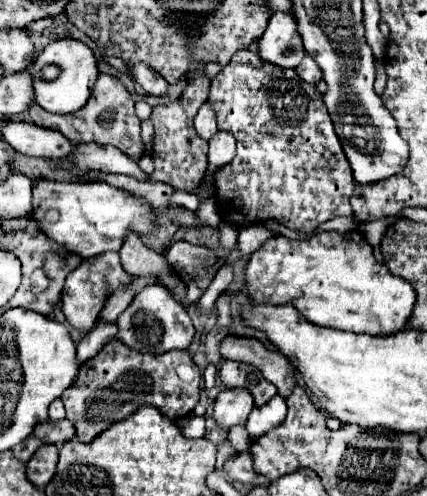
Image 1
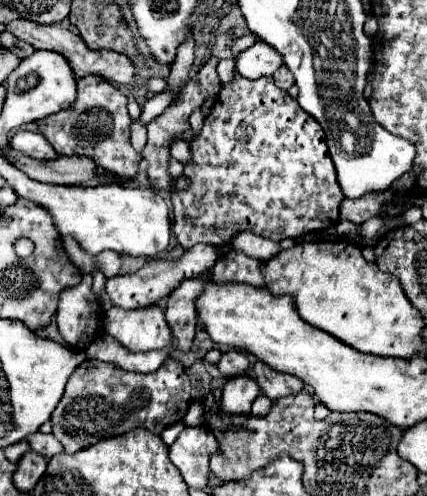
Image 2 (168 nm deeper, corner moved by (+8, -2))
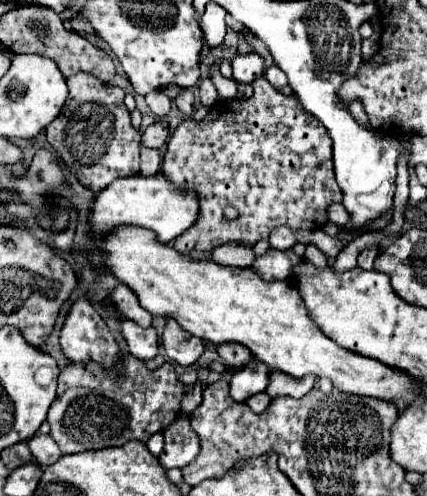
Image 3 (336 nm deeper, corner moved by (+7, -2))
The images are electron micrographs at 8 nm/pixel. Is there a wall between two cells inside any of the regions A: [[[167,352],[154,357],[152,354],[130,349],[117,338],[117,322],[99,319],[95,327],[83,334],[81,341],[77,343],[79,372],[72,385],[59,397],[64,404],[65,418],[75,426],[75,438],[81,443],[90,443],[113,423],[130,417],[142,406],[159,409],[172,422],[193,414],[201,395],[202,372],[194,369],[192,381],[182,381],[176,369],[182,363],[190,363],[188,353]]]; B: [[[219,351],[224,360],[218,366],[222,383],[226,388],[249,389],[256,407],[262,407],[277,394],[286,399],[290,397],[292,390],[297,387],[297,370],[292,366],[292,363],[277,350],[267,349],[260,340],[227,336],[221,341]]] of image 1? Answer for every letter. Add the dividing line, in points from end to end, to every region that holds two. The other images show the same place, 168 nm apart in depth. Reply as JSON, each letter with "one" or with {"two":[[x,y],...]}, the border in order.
{"A":{"two":[[117,338],[112,338],[93,356],[79,364]]},"B":{"two":[[224,360],[243,361],[255,366],[272,384],[277,393]]}}

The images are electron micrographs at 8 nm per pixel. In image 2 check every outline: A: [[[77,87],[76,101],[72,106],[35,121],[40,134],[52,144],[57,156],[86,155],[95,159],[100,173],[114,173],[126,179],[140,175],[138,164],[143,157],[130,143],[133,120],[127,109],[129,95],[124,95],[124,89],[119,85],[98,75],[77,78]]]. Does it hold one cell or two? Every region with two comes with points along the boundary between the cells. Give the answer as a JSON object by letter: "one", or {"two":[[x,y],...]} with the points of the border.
{"A":"one"}

